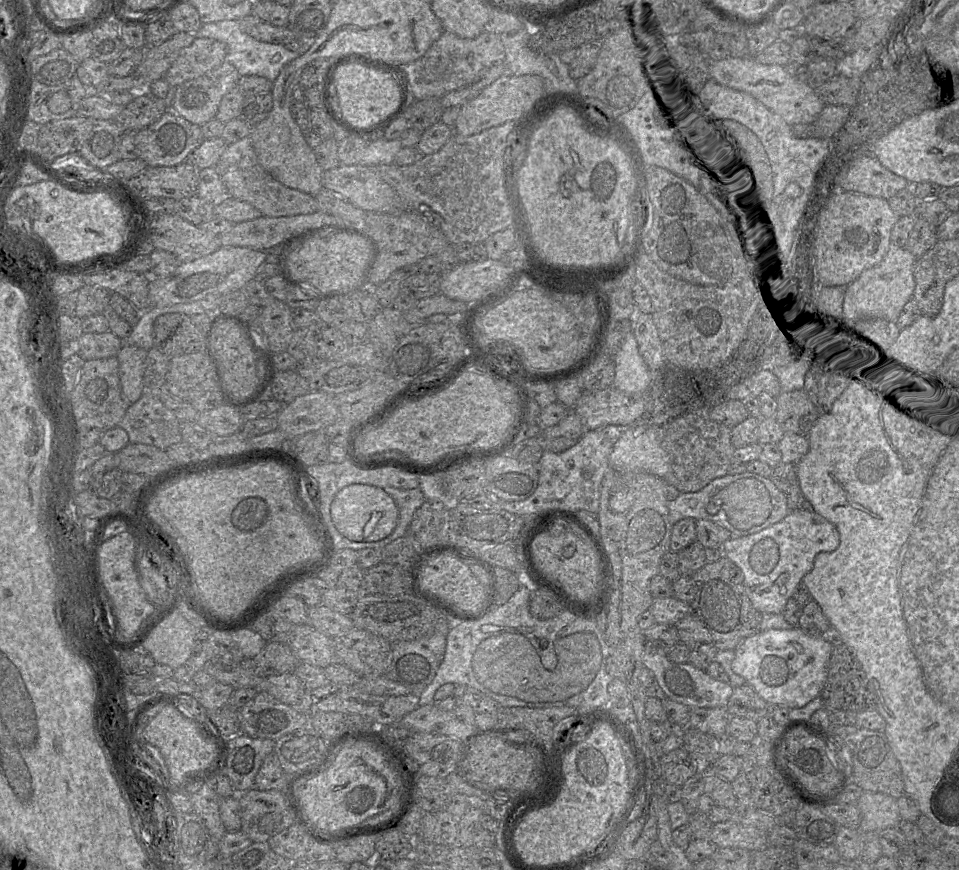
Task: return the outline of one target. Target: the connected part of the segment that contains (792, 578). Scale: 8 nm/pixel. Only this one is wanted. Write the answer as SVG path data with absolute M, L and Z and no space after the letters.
M799 508L757 533L732 536L723 543L722 551L743 572L745 590L755 609L782 614L803 577L812 570L815 557L821 552L834 551L839 544L839 532L834 524L812 508Z

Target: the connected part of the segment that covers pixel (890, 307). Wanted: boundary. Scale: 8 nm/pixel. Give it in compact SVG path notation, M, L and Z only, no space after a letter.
M890 242L890 248L882 261L863 271L855 281L845 287L839 308L839 320L875 317L896 322L905 304L913 297L916 260L917 258L906 248L892 246Z

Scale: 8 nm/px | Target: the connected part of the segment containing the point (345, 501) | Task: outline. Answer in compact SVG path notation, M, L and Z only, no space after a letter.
M352 484L341 489L330 506L330 516L336 530L354 542L376 542L388 537L398 523L398 508L384 488Z

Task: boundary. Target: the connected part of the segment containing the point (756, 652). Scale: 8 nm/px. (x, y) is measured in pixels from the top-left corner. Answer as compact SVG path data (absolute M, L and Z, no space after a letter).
M799 626L767 629L745 638L734 650L733 671L769 705L801 708L820 696L828 675L833 645L821 636L812 636Z

